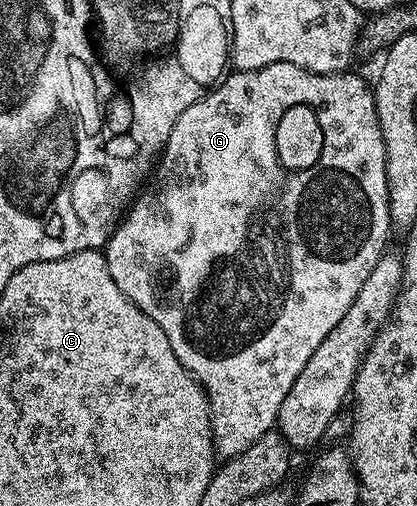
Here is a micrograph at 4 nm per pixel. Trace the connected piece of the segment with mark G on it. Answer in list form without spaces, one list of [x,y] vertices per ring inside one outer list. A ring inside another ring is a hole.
[[[275,62],[259,70],[230,71],[216,87],[179,114],[179,122],[175,122],[167,138],[147,187],[132,201],[103,249],[115,286],[119,286],[145,316],[159,322],[171,342],[171,350],[175,350],[175,358],[183,362],[209,399],[213,450],[218,457],[243,454],[243,450],[259,442],[263,434],[274,431],[279,406],[283,406],[283,398],[287,398],[295,378],[299,378],[311,354],[319,350],[319,342],[343,322],[343,314],[347,314],[351,302],[355,302],[359,290],[363,290],[363,282],[367,282],[371,270],[375,270],[381,257],[386,255],[385,243],[391,237],[387,150],[375,114],[372,87],[365,85],[364,78],[356,76],[355,72],[315,74],[287,62]]]

